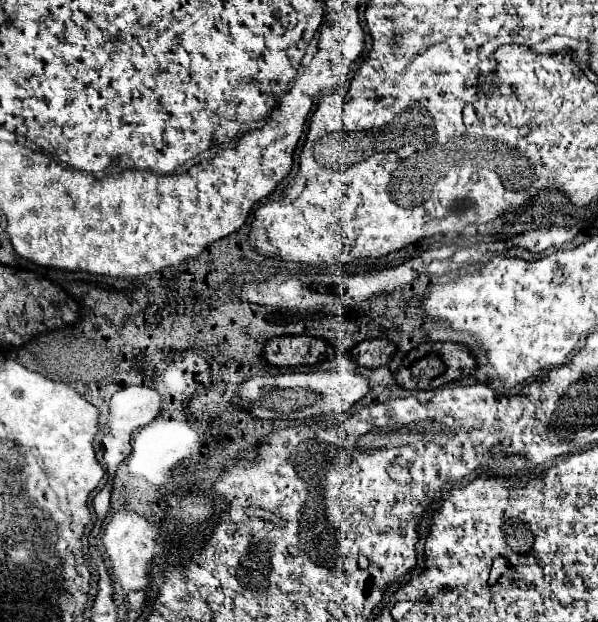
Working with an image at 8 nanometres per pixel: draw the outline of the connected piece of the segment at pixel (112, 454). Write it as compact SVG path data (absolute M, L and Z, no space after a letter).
M124 387L120 391L116 391L110 401L108 401L108 423L104 433L100 435L102 441L102 459L108 468L107 481L112 481L116 474L116 467L130 455L130 435L134 429L140 429L144 425L148 425L150 421L154 421L154 417L160 413L160 395L150 389L150 387Z

